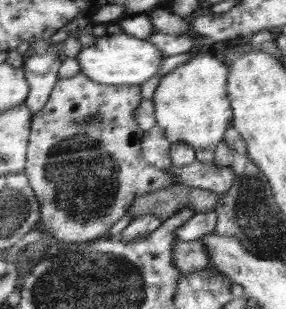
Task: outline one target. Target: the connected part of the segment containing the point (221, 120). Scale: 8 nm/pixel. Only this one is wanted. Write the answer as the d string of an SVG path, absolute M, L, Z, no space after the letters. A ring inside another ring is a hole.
M198 53L186 63L161 77L161 82L154 91L152 101L155 109L157 126L164 131L170 143L185 143L198 149L213 150L222 141L225 131L232 126L232 110L227 96L226 81L229 76L227 62L222 62L210 53Z

